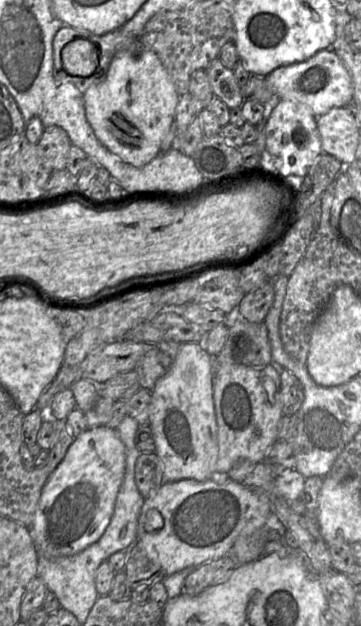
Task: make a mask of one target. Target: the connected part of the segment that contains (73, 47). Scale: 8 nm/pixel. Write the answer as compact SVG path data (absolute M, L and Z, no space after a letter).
M79 38L63 48L61 59L63 68L69 75L88 77L97 70L99 50L95 43Z

